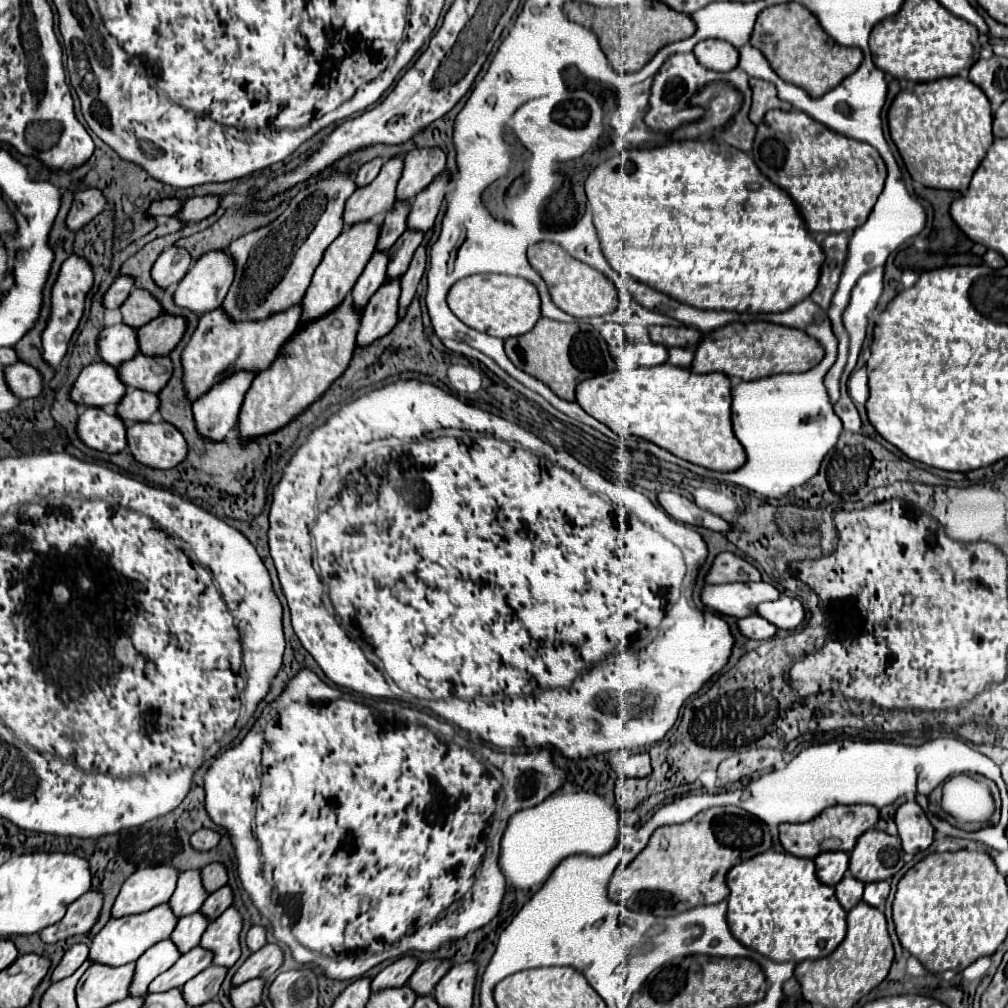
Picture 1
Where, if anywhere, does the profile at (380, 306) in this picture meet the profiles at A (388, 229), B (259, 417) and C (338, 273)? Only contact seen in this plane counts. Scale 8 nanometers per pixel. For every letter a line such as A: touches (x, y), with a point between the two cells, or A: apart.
A: apart
B: touches (357, 329)
C: apart

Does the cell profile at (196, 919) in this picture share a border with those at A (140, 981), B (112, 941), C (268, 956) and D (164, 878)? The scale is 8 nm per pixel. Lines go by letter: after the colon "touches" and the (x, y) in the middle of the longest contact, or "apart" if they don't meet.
A: touches (175, 945)
B: touches (173, 928)
C: apart
D: apart

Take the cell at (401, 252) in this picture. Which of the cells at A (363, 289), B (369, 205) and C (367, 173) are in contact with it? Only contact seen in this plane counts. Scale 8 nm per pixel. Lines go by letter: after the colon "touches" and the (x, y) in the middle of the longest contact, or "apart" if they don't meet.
A: touches (386, 265)
B: apart
C: apart

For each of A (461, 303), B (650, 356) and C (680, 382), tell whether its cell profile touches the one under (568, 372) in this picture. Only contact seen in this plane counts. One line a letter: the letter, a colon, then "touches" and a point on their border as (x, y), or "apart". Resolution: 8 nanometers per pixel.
A: touches (523, 333)
B: apart
C: touches (574, 390)

